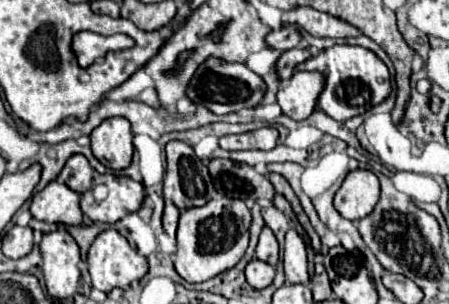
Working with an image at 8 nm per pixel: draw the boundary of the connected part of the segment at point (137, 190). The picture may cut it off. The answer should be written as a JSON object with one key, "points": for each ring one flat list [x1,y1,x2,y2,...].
{"points":[[103,174,97,178,97,182,107,186,109,192,105,200,91,200,91,194,83,194,81,210,89,220,115,224,127,214,137,212,141,208,145,198,145,188,141,182,135,182,129,176,113,174]]}

